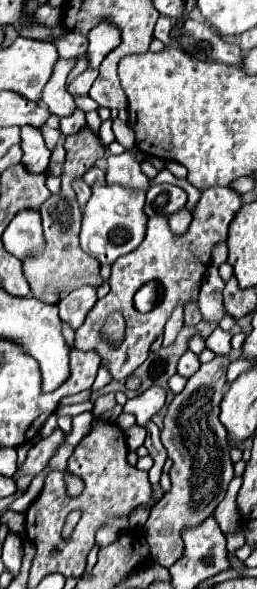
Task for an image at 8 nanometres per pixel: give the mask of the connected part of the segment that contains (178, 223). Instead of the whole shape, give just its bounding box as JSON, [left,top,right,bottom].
[168,207,192,233]

